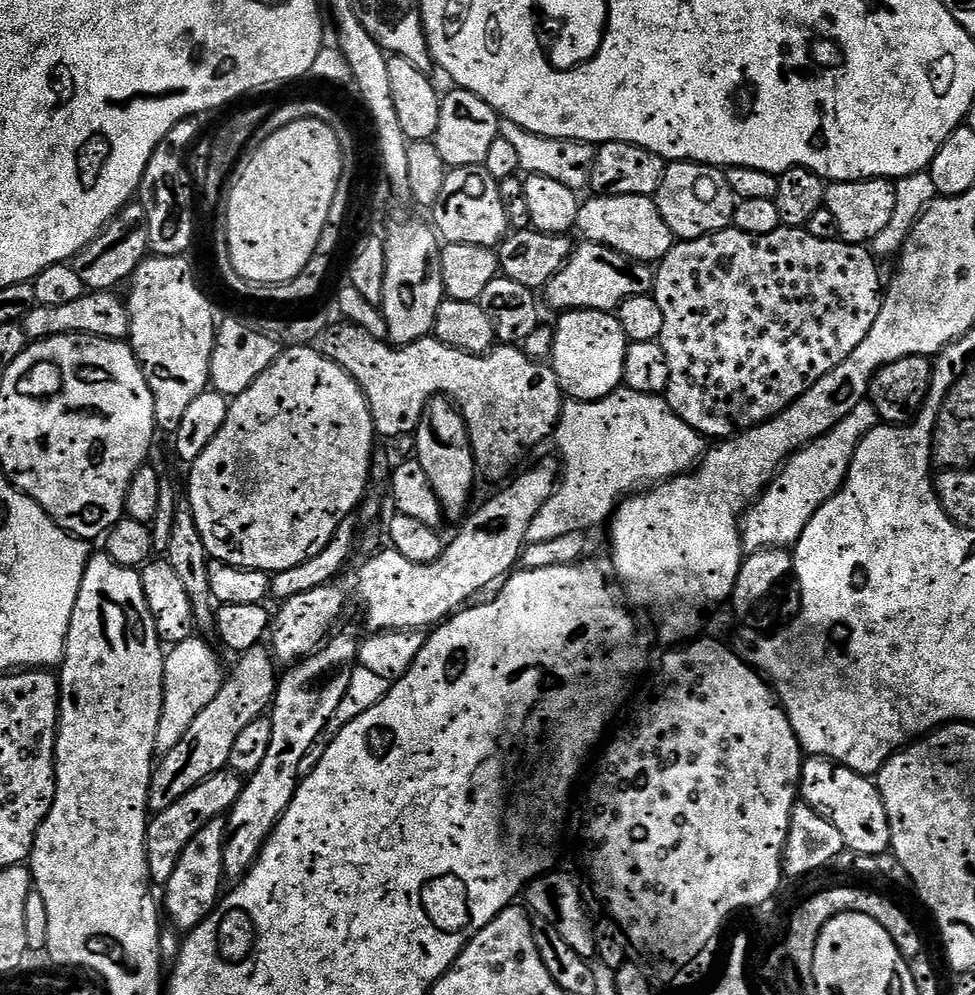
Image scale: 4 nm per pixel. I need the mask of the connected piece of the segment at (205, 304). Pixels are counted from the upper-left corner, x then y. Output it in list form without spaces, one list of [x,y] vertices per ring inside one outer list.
[[[149,255],[136,267],[130,287],[127,339],[152,391],[157,429],[174,434],[190,402],[209,391],[218,316],[212,313],[207,294],[196,285],[192,264],[183,255]]]

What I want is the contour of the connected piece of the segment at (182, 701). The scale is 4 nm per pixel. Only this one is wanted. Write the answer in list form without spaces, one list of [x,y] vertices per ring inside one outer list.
[[[193,638],[173,644],[167,649],[164,658],[164,701],[162,702],[162,718],[158,722],[156,735],[156,751],[163,754],[174,750],[178,742],[182,742],[182,734],[190,730],[190,722],[206,710],[210,694],[219,690],[226,679],[225,669],[220,669],[220,660],[216,652],[204,640]]]

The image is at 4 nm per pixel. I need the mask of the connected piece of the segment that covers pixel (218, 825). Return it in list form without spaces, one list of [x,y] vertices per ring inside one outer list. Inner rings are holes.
[[[223,819],[212,820],[205,828],[198,830],[198,834],[192,839],[190,846],[186,846],[186,850],[182,852],[182,858],[178,862],[174,874],[170,874],[168,883],[163,885],[162,908],[167,919],[168,916],[172,919],[171,927],[173,929],[184,934],[193,932],[211,914],[212,909],[221,899],[220,883],[225,883],[226,880],[224,838],[227,835],[228,825]]]

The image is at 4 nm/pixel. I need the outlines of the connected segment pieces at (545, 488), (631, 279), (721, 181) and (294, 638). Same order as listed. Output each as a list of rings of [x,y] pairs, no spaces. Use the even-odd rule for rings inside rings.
[[[552,456],[508,482],[513,484],[505,483],[501,492],[494,493],[476,513],[473,511],[459,525],[460,533],[447,541],[444,553],[434,562],[410,562],[391,546],[368,558],[356,572],[356,596],[364,607],[364,620],[369,629],[377,632],[431,629],[476,598],[471,596],[503,581],[521,563],[521,552],[529,543],[526,530],[530,530],[534,514],[556,492],[562,464]]]
[[[580,242],[575,245],[572,249],[572,253],[568,255],[568,261],[564,263],[562,268],[558,270],[556,274],[552,278],[550,278],[550,282],[545,286],[542,290],[543,299],[546,301],[548,299],[548,304],[552,308],[557,308],[557,313],[563,314],[565,312],[573,312],[574,310],[594,310],[595,312],[611,312],[615,313],[616,309],[619,308],[622,302],[626,302],[626,298],[634,298],[635,296],[647,296],[649,293],[653,291],[654,288],[654,268],[651,263],[635,260],[634,258],[630,258],[626,254],[622,254],[621,252],[615,252],[613,248],[607,248],[604,244],[594,244],[591,242]]]
[[[677,160],[669,163],[654,197],[658,214],[670,226],[677,241],[697,240],[712,236],[724,228],[733,227],[732,219],[738,203],[730,190],[727,175],[711,164],[697,164],[695,160]]]
[[[333,582],[318,586],[318,590],[306,590],[306,594],[297,594],[279,605],[280,613],[275,613],[270,624],[270,652],[281,665],[291,666],[303,660],[329,639],[332,623],[344,612],[344,592],[338,585]]]

